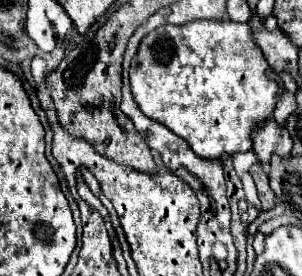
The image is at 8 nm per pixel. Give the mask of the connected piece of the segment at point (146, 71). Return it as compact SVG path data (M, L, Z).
M196 20L184 26L164 24L148 32L130 64L130 88L138 108L152 120L184 138L202 158L220 158L224 154L252 150L252 128L268 120L280 96L280 78L266 64L262 50L254 44L248 24L232 20L212 22Z

